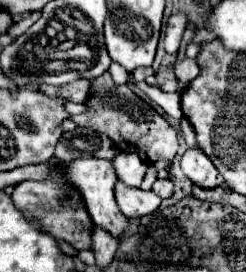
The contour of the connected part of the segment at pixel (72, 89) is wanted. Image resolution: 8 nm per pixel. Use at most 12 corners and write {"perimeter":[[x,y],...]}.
{"perimeter":[[77,79],[67,85],[39,85],[45,95],[63,95],[85,103],[91,83]]}

